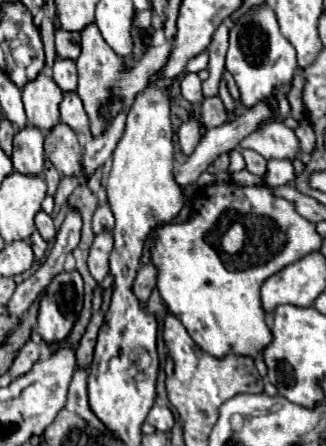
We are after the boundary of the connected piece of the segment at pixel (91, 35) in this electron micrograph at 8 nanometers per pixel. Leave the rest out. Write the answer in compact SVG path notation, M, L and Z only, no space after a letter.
M96 22L88 24L88 28L84 28L80 32L80 36L82 36L82 44L80 44L82 52L80 52L78 60L76 60L78 62L78 88L76 88L76 92L78 92L80 100L84 102L86 114L90 116L92 136L100 136L108 124L100 118L98 108L108 100L110 94L118 94L124 100L132 100L140 90L144 90L148 86L148 78L164 66L164 62L166 62L166 58L170 54L172 44L166 40L160 46L148 48L140 62L136 62L132 68L124 70L126 62L122 60L122 56L116 56L116 52L112 52L112 48L108 48L108 44L104 42L104 38L100 36L100 30L96 28Z

